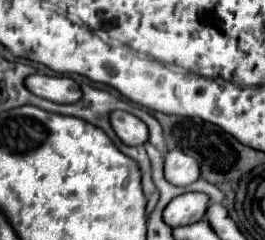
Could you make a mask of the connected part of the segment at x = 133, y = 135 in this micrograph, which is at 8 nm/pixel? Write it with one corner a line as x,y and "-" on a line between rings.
112,111
110,125
118,139
126,145
144,145
148,141
148,127
132,113

